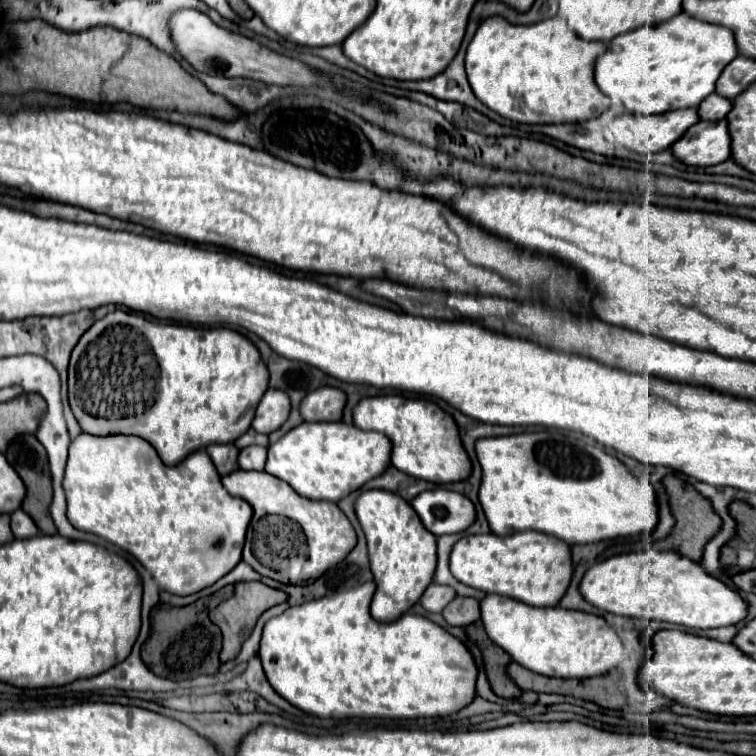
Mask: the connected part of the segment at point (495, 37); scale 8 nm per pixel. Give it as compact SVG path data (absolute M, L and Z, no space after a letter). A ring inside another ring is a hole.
M490 16L478 26L468 44L466 74L480 102L512 122L586 122L610 106L610 98L600 92L594 74L588 74L594 72L594 62L604 48L604 42L580 40L568 28L564 16L528 26L514 26L502 16Z

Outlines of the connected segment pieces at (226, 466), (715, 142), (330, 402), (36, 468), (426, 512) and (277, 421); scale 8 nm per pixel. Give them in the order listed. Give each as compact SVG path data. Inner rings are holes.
M212 444L206 448L220 476L238 470L238 448L234 444Z
M696 122L674 142L672 154L690 166L714 166L730 158L728 122Z
M324 386L304 396L304 402L300 402L300 416L308 422L340 420L344 404L346 396L342 390Z
M20 434L20 438L14 438L6 450L6 460L12 464L12 468L20 474L26 486L26 498L22 502L22 510L32 516L36 526L40 528L42 534L54 534L54 522L48 514L48 506L52 500L52 478L50 478L50 468L48 468L48 458L44 446L36 440L32 434Z
M444 488L422 492L410 504L434 536L464 532L476 520L474 504L466 496Z
M268 388L256 408L252 428L260 434L270 434L284 424L284 420L288 418L288 412L290 412L290 400L286 392Z

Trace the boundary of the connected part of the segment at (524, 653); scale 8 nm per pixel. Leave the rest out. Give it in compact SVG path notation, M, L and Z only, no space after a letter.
M486 594L480 602L480 620L484 624L484 630L488 638L498 644L502 650L506 650L514 662L528 670L536 670L536 674L554 676L554 678L590 678L608 672L610 668L618 666L622 660L626 660L626 650L618 638L618 634L606 624L602 616L576 612L576 610L564 610L560 606L554 608L534 608L524 602L512 600L508 596L498 594Z

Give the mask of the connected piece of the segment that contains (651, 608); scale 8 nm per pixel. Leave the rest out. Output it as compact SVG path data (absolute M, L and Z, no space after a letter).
M644 550L644 552L632 552L632 554L620 554L612 556L604 562L594 564L586 570L582 582L580 582L580 594L586 602L592 606L618 614L618 616L630 616L630 618L644 618L644 620L664 620L670 624L680 624L686 628L720 628L740 622L746 616L746 602L740 598L740 594L726 584L718 582L698 562L690 562L688 558L676 554L676 552L658 552L658 550Z

